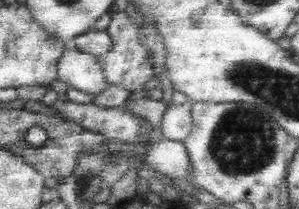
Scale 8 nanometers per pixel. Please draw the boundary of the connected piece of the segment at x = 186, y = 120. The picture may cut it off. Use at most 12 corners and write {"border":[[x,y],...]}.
{"border":[[193,102],[170,105],[163,137],[183,141],[193,125]]}

